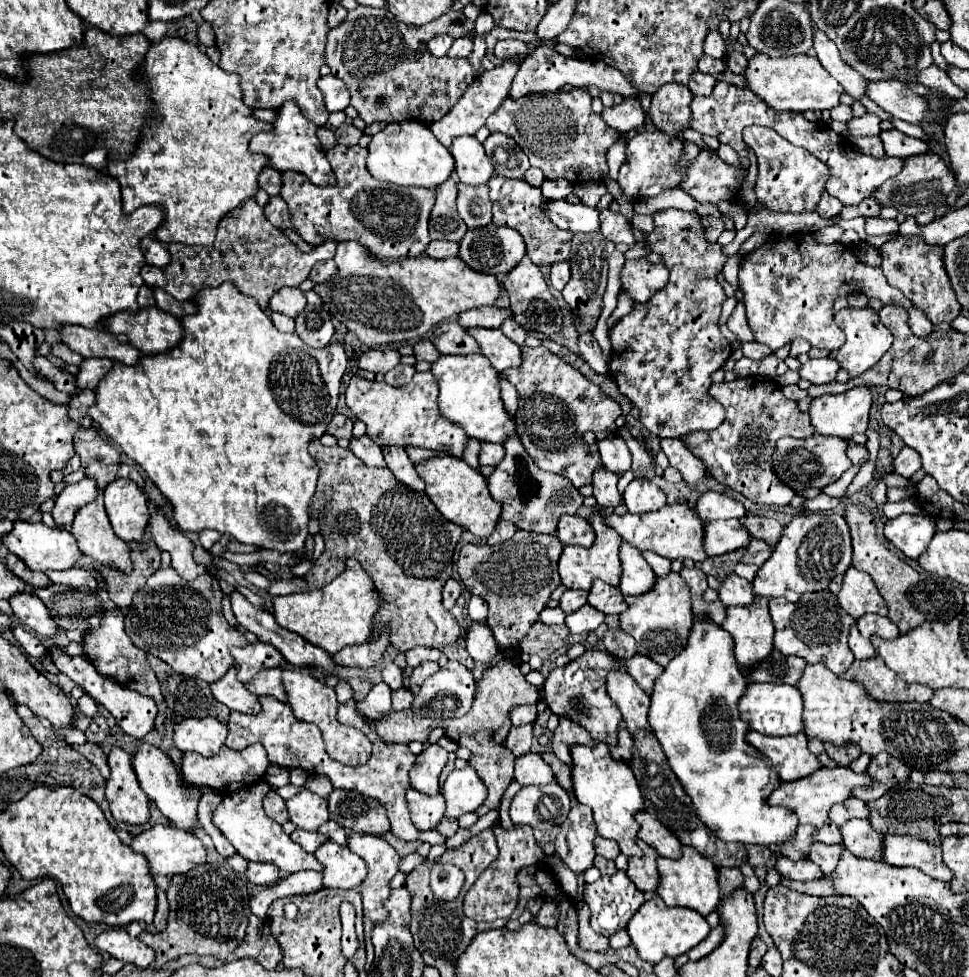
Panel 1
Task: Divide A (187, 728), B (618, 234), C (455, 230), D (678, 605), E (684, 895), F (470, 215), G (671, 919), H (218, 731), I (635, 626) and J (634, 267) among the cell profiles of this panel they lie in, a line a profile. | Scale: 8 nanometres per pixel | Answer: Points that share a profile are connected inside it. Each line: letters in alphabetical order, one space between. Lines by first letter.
A H
B
C
D I
E
F
G
J

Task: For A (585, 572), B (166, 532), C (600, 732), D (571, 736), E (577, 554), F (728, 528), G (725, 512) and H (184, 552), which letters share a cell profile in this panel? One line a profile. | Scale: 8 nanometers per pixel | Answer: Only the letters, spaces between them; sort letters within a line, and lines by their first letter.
A E
B H
C
D
F
G

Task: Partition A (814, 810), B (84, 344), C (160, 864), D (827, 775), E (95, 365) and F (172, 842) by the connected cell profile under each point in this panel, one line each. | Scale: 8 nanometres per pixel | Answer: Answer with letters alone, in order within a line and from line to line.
A D
B
C F
E

